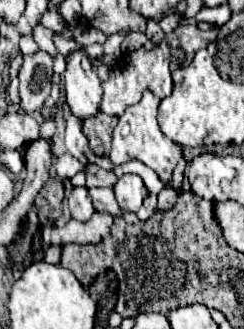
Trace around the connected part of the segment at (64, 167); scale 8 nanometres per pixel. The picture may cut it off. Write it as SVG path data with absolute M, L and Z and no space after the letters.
M71 153L59 155L59 157L57 157L57 165L55 165L57 175L59 175L59 177L67 177L67 179L71 179L77 171L81 171L81 167L83 167L83 165L81 165Z

